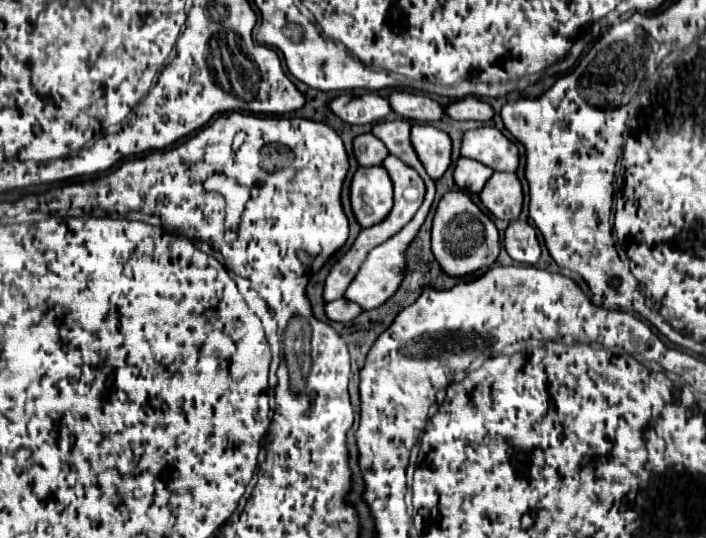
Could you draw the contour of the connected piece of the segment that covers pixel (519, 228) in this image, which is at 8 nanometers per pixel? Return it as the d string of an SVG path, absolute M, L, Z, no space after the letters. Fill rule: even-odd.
M515 220L505 230L503 246L507 254L521 264L537 264L541 256L541 246L537 240L537 232L533 226L529 226L523 220Z

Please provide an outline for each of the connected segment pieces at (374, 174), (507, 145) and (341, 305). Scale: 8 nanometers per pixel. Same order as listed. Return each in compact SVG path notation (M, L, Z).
M381 166L357 168L349 186L353 214L361 228L377 224L391 212L393 184Z
M493 126L467 130L461 140L461 156L477 160L497 172L515 172L519 166L517 146Z
M333 300L333 302L327 302L325 304L325 316L333 322L349 322L353 318L357 318L363 310L353 304L353 302L347 302L347 300Z

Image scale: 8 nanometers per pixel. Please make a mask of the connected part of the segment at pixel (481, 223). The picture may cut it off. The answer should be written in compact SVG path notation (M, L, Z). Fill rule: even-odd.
M447 192L435 210L431 226L431 252L447 276L467 276L489 268L499 256L499 232L493 220L483 214L463 192Z

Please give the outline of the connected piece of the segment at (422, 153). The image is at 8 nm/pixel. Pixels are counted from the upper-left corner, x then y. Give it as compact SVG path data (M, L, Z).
M411 124L411 144L415 146L415 154L419 154L419 160L427 168L427 174L437 180L443 176L443 172L451 164L451 140L445 132L437 130L431 124Z

